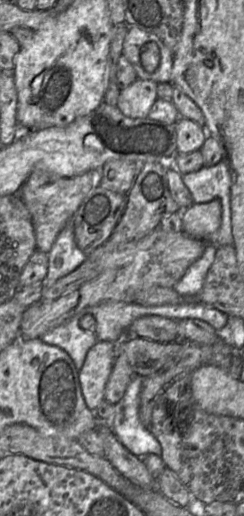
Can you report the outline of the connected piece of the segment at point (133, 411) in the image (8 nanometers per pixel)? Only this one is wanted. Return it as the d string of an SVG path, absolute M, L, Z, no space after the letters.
M134 375L122 399L114 405L109 421L104 421L132 454L142 458L148 454L161 456L159 441L143 426L139 418L140 394L144 377Z

